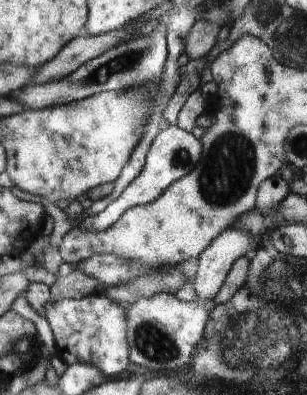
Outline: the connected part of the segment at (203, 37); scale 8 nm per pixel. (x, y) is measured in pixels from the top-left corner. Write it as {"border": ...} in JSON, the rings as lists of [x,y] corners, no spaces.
{"border":[[[198,18],[182,40],[183,52],[191,61],[207,57],[216,44],[220,29],[220,23],[211,23]]]}

